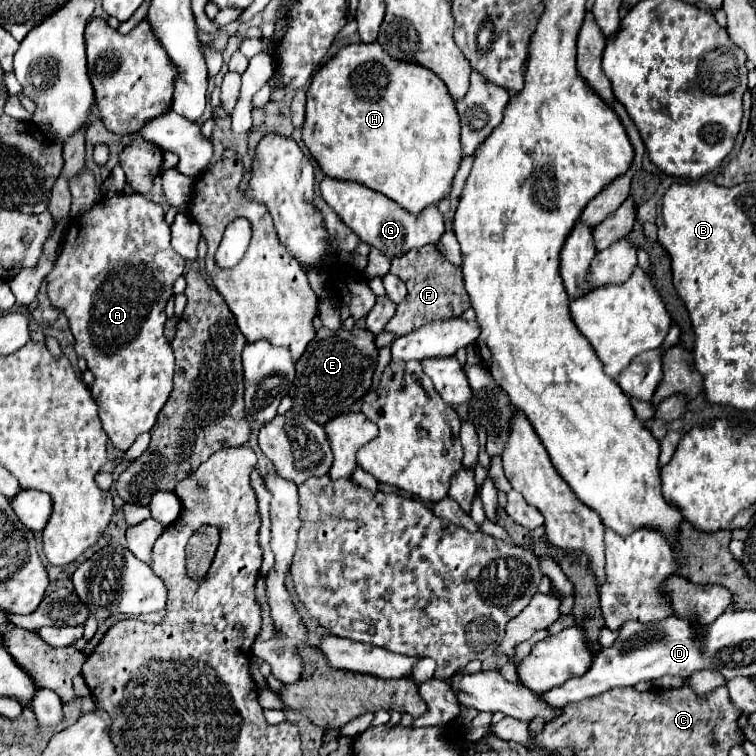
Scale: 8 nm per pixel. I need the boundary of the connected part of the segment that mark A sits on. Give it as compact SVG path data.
M139 193L103 197L87 213L71 221L55 267L45 277L53 307L61 309L71 323L75 353L85 357L89 371L95 375L91 395L99 407L103 429L119 451L127 451L141 433L151 431L173 391L175 357L169 341L163 337L165 305L173 297L175 279L185 273L185 259L171 247L171 229L163 215L161 205Z

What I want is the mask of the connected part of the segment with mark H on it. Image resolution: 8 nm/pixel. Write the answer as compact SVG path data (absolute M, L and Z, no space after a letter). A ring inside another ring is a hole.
M357 43L357 45L347 45L347 47L339 49L337 55L333 59L329 59L313 75L313 81L311 81L309 91L307 91L307 113L305 113L305 125L303 125L303 141L305 141L307 149L311 151L311 155L317 159L321 171L333 179L359 181L361 185L367 185L373 191L387 195L389 199L393 199L397 205L401 205L411 215L419 215L419 211L423 211L429 205L437 205L441 199L445 199L451 193L453 177L455 177L459 163L461 163L461 157L463 157L459 133L461 133L461 121L459 121L459 115L455 111L455 103L453 103L451 95L447 93L445 83L433 71L427 71L425 67L419 67L415 63L397 61L397 59L389 57L377 43L369 43L369 45Z

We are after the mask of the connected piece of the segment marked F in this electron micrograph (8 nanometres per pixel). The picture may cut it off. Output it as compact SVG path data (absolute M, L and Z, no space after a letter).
M425 245L421 249L411 249L405 255L391 261L391 273L397 275L407 285L407 299L397 305L397 313L387 323L389 331L395 331L397 335L409 335L417 331L419 327L431 323L431 321L443 321L459 317L465 309L471 307L469 295L463 287L463 275L461 267L447 261L435 245Z

